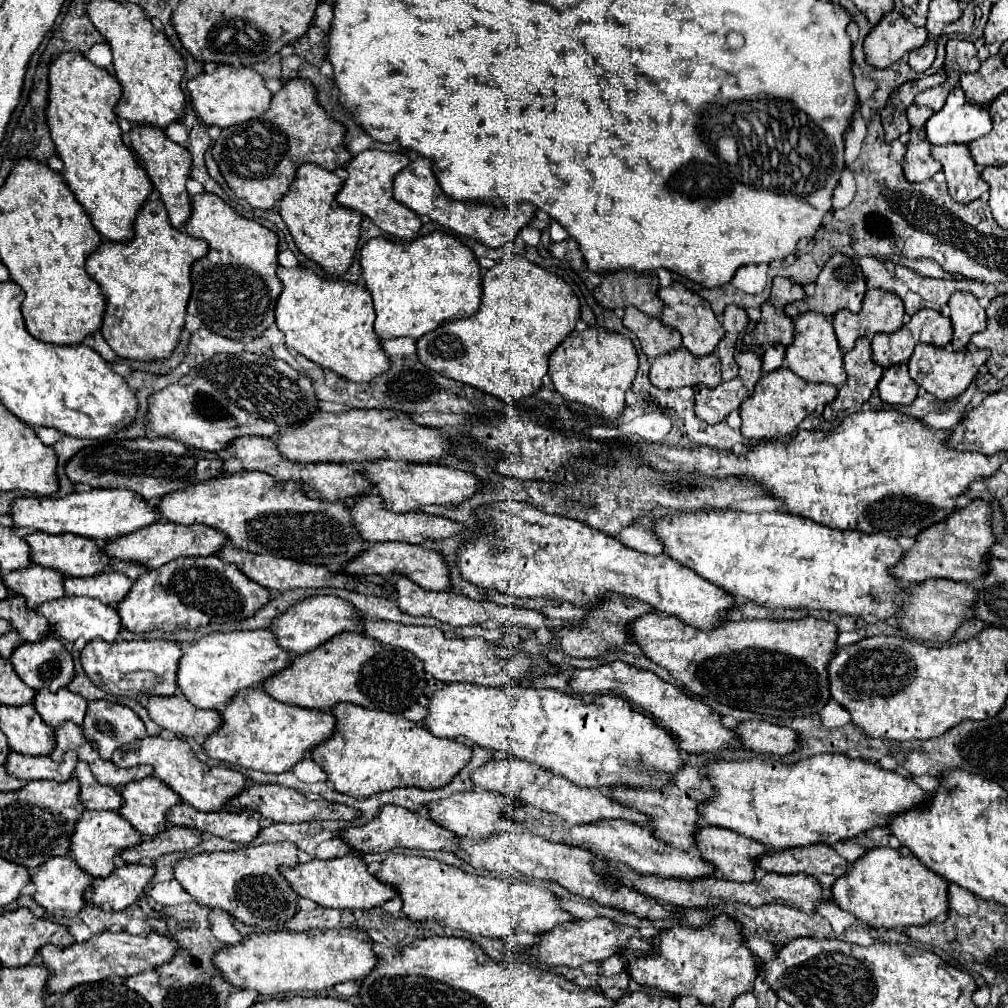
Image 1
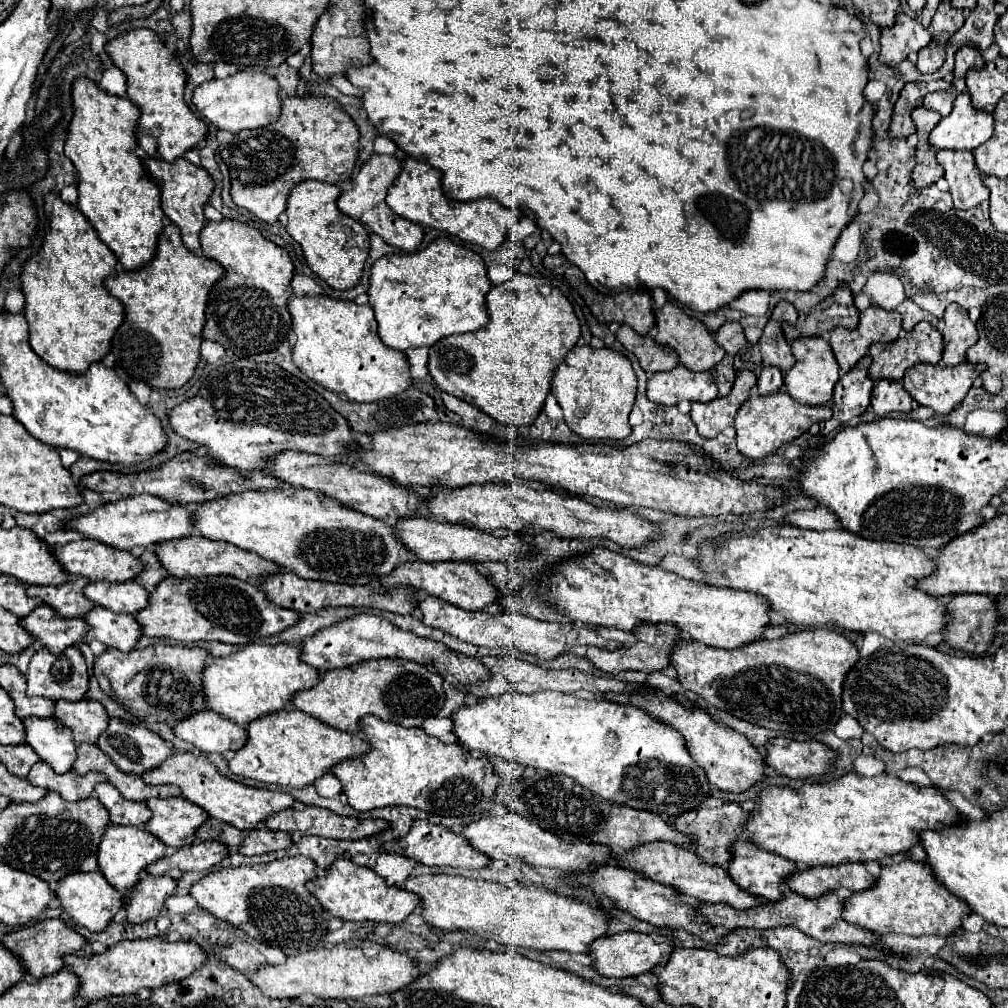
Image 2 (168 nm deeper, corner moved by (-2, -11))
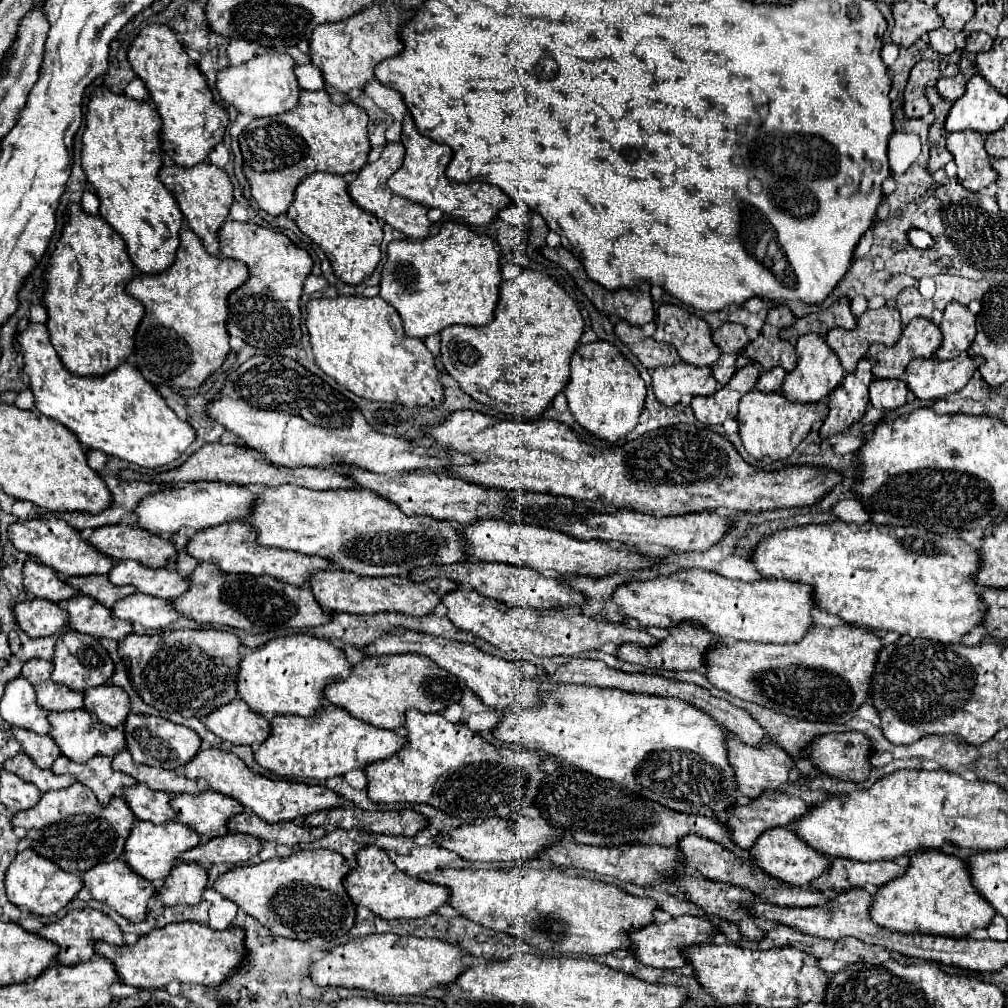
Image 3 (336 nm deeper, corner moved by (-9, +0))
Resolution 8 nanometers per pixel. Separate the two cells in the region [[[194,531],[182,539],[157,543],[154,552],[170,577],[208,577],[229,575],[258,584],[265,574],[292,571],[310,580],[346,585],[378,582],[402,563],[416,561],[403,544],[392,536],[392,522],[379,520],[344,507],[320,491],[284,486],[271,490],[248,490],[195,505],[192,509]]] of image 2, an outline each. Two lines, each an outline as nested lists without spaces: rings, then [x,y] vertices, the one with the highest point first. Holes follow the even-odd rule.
[[[281,485],[278,489],[242,491],[195,505],[192,521],[197,535],[227,541],[252,551],[258,557],[275,563],[282,570],[292,571],[303,579],[346,585],[374,584],[402,563],[416,561],[411,552],[392,536],[390,520],[379,520],[358,513],[315,490]]]
[[[195,532],[182,539],[172,539],[157,543],[153,548],[158,560],[162,563],[162,567],[165,568],[165,572],[170,577],[202,578],[229,575],[238,577],[248,583],[258,584],[263,575],[282,570],[275,563],[258,557],[252,551],[241,549],[240,547],[236,547],[236,545],[227,543],[227,541],[206,539]]]

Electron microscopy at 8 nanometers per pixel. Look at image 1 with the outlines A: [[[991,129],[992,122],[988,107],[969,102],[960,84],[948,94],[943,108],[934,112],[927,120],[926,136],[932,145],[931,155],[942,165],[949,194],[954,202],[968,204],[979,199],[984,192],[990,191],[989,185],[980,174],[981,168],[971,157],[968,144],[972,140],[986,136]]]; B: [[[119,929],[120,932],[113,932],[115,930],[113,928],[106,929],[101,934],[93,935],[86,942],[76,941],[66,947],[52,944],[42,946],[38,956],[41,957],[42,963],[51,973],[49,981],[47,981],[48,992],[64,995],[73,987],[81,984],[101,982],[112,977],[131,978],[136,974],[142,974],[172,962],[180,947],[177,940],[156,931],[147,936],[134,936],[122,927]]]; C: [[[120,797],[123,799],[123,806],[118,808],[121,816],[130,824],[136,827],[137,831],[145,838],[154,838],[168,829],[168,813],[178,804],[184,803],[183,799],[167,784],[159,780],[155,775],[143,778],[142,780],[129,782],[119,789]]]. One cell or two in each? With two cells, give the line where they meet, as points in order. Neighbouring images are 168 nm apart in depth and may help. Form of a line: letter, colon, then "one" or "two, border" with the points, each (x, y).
A: two, border (932, 145), (943, 143), (965, 143), (967, 145)
B: one
C: one

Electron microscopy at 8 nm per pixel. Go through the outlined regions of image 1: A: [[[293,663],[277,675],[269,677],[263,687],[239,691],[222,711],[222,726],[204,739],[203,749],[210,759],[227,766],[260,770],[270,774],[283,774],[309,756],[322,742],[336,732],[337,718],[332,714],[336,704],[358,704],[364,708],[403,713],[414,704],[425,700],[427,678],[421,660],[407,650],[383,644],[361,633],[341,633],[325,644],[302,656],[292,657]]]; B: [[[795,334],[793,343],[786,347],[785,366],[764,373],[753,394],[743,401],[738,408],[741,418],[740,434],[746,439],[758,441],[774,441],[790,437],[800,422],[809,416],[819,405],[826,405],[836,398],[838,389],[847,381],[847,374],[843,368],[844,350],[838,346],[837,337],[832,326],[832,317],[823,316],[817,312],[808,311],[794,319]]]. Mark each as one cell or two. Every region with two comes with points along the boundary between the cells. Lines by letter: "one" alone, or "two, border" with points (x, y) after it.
A: two, border (260, 688), (263, 688), (272, 697), (281, 701), (311, 709), (318, 708), (331, 713)
B: two, border (784, 366), (804, 379), (816, 383), (831, 383), (838, 388)

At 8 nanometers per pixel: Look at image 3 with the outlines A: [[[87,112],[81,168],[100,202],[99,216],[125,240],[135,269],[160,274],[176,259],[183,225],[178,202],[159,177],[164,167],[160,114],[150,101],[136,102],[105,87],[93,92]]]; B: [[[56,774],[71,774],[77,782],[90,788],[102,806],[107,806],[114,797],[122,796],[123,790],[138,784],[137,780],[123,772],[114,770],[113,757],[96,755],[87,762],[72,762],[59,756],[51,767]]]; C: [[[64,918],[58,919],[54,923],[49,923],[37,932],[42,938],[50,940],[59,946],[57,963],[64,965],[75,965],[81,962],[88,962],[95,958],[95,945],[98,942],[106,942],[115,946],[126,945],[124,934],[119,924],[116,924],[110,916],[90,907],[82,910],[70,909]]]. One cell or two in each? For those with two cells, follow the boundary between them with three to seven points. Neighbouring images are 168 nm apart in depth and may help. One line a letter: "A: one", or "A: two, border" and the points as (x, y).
A: one
B: one
C: one

